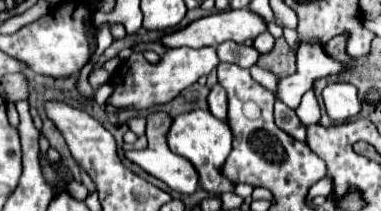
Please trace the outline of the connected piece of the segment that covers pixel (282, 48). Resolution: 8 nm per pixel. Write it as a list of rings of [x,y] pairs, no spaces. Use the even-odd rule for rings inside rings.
[[[280,37],[280,39],[276,39],[274,49],[268,55],[262,55],[258,59],[258,65],[260,67],[268,67],[278,77],[292,75],[296,71],[296,53],[288,47],[288,43],[284,41],[284,37]]]

